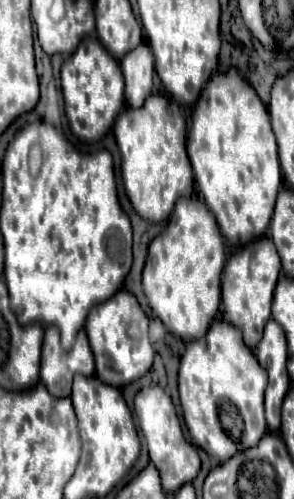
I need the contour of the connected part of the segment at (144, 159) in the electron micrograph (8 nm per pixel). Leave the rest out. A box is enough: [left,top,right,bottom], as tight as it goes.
[113,93,193,221]

